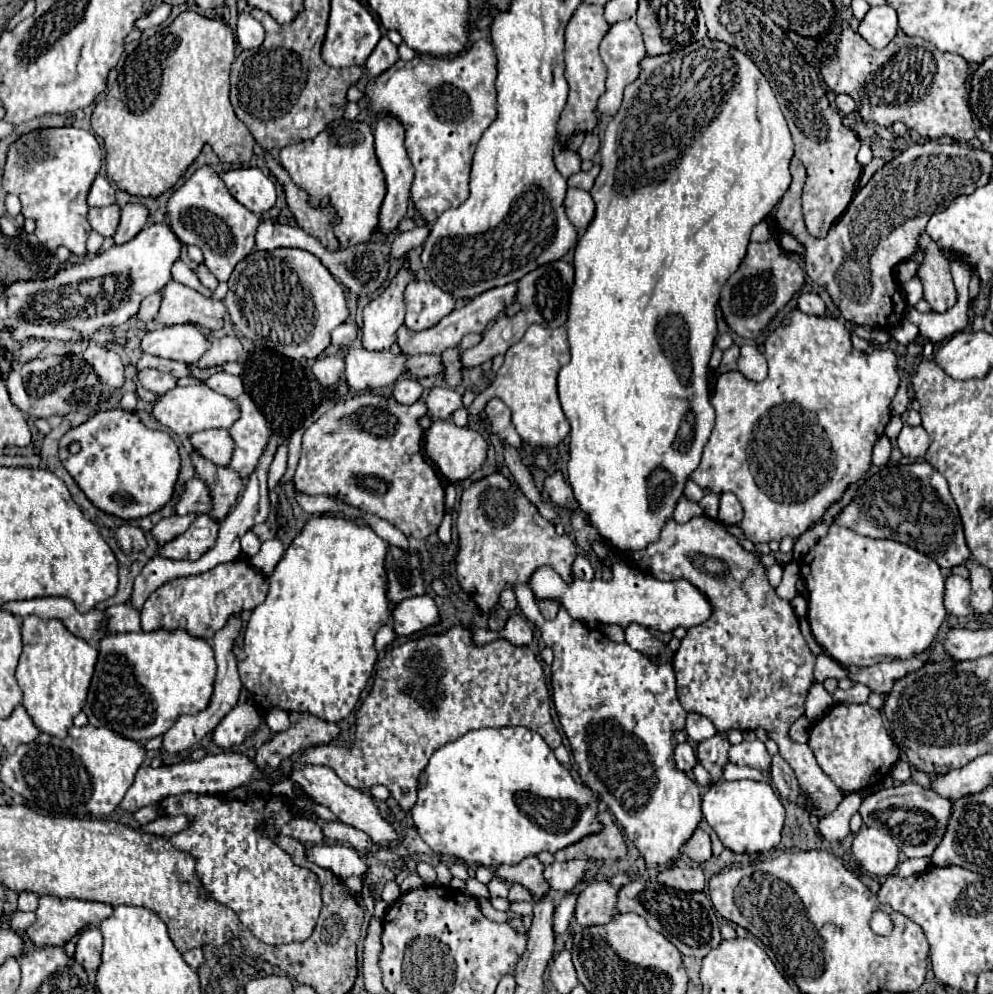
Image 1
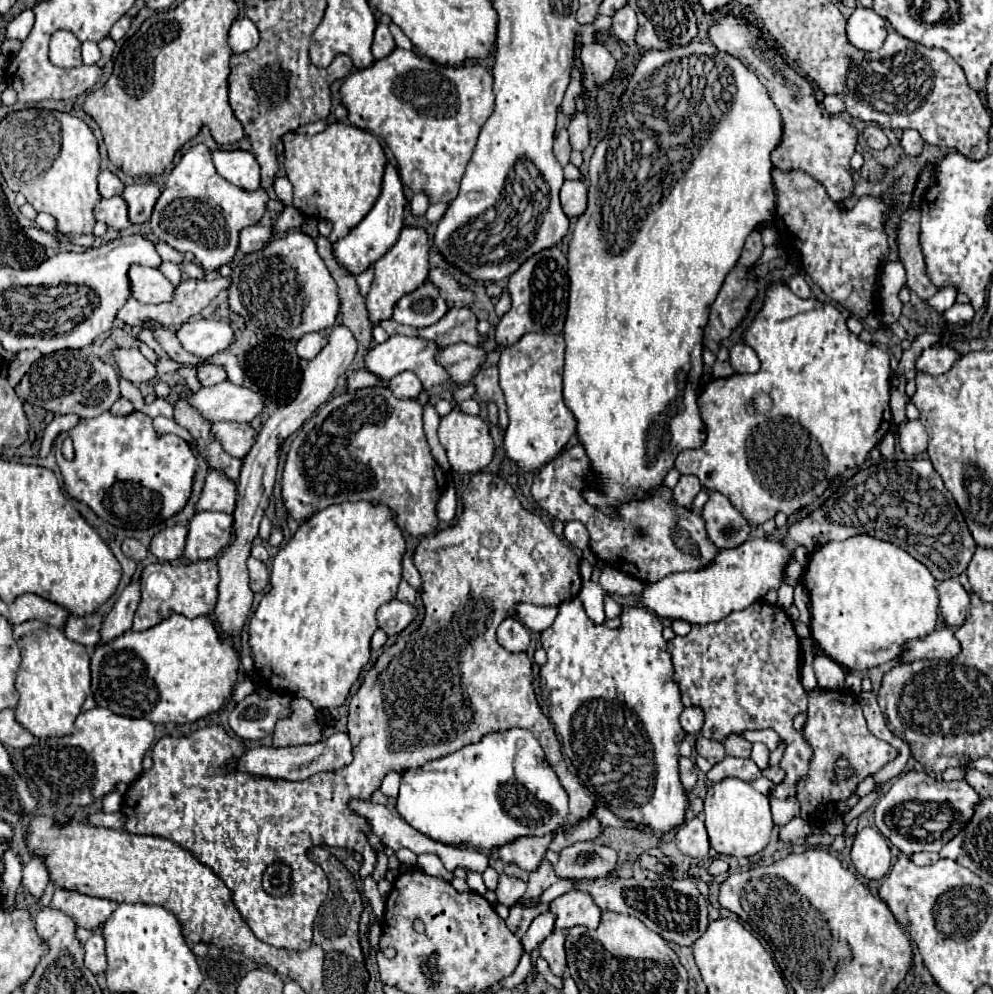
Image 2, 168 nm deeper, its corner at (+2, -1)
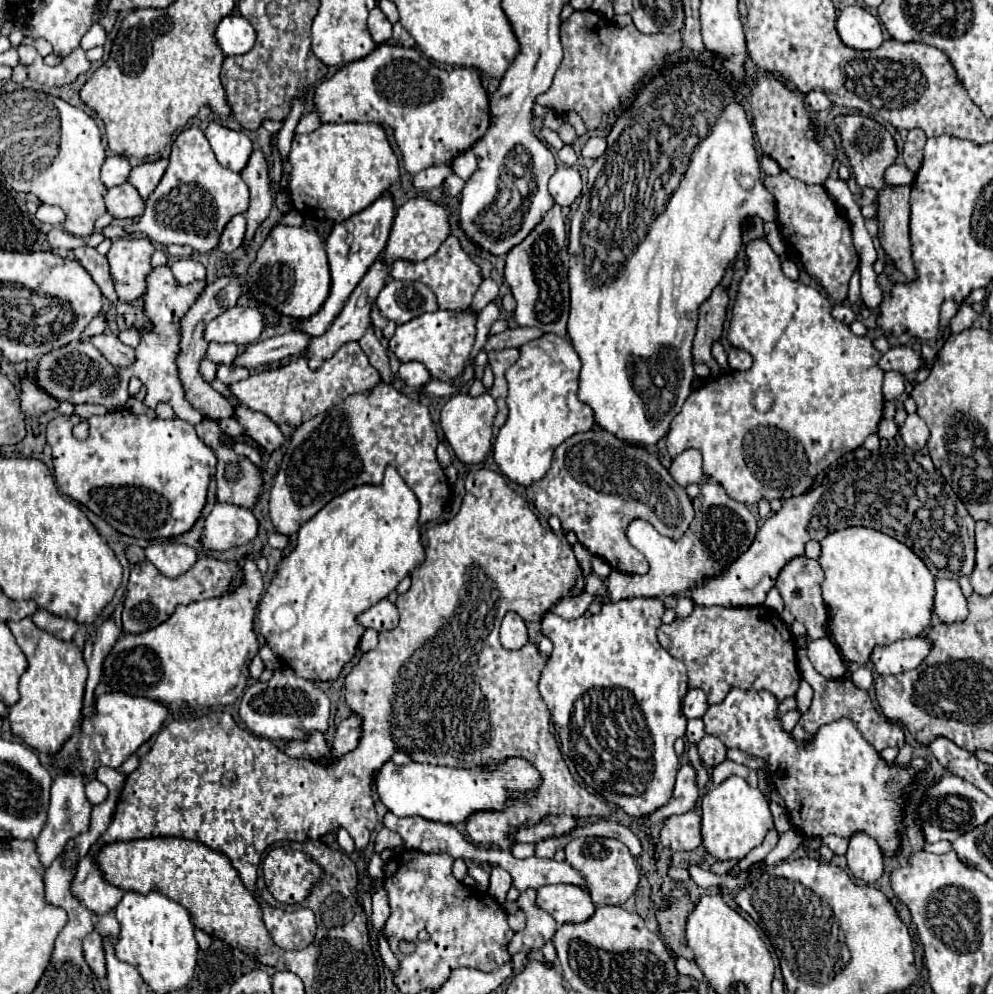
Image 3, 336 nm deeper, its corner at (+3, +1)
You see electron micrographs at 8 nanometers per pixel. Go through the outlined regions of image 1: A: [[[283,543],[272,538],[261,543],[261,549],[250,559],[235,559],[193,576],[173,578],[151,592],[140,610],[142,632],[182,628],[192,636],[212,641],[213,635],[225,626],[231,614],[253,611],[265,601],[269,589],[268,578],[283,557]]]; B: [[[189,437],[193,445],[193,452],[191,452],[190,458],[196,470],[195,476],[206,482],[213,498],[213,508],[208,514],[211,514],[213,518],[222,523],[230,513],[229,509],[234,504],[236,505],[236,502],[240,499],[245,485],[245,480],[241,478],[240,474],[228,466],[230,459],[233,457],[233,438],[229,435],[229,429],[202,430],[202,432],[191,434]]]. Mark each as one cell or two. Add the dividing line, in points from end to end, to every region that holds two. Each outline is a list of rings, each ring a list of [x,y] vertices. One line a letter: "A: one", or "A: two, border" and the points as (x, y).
A: two, border (246, 560), (257, 569), (267, 578)
B: two, border (193, 449), (218, 465), (227, 465)

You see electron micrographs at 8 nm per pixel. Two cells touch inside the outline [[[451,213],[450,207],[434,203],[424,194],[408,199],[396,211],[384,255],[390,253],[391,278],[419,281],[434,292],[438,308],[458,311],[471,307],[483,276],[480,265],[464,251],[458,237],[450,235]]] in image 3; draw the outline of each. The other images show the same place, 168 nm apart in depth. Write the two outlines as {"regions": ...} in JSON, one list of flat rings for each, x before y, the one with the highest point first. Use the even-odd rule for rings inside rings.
{"regions":[[[425,195,408,199,404,205,397,209,390,236,384,250,389,266,398,258,408,261,422,261,434,255,444,240,450,236,450,214,452,211,446,205,439,205,427,199]],[[450,235,434,255,422,261,413,262,405,258,396,259,391,265,389,276,397,280,419,281,419,283,427,285,434,292,440,309,458,311,471,307,474,294,483,281,482,269,464,251,458,240,458,237]]]}

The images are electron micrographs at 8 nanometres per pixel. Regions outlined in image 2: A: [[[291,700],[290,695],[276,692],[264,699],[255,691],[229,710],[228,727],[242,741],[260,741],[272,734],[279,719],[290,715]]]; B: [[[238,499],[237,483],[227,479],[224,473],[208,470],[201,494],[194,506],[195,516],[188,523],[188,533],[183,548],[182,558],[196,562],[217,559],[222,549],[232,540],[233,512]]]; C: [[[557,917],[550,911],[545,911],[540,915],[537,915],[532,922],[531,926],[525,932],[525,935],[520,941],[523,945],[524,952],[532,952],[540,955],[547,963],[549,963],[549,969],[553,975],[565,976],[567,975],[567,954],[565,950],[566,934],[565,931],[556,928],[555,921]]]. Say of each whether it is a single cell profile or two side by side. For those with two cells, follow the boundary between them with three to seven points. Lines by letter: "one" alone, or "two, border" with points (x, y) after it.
A: one
B: two, border (195, 513), (200, 510), (214, 510), (231, 514)
C: two, border (556, 928), (538, 945), (536, 952)

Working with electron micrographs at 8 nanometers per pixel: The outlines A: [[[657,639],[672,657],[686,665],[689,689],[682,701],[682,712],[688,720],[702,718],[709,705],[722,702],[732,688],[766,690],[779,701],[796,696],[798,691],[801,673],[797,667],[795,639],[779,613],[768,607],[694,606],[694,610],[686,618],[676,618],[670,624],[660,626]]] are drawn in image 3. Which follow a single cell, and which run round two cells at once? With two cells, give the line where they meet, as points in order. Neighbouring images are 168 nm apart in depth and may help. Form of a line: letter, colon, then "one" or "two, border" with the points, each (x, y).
A: two, border (689, 688), (701, 688), (705, 692), (709, 704)

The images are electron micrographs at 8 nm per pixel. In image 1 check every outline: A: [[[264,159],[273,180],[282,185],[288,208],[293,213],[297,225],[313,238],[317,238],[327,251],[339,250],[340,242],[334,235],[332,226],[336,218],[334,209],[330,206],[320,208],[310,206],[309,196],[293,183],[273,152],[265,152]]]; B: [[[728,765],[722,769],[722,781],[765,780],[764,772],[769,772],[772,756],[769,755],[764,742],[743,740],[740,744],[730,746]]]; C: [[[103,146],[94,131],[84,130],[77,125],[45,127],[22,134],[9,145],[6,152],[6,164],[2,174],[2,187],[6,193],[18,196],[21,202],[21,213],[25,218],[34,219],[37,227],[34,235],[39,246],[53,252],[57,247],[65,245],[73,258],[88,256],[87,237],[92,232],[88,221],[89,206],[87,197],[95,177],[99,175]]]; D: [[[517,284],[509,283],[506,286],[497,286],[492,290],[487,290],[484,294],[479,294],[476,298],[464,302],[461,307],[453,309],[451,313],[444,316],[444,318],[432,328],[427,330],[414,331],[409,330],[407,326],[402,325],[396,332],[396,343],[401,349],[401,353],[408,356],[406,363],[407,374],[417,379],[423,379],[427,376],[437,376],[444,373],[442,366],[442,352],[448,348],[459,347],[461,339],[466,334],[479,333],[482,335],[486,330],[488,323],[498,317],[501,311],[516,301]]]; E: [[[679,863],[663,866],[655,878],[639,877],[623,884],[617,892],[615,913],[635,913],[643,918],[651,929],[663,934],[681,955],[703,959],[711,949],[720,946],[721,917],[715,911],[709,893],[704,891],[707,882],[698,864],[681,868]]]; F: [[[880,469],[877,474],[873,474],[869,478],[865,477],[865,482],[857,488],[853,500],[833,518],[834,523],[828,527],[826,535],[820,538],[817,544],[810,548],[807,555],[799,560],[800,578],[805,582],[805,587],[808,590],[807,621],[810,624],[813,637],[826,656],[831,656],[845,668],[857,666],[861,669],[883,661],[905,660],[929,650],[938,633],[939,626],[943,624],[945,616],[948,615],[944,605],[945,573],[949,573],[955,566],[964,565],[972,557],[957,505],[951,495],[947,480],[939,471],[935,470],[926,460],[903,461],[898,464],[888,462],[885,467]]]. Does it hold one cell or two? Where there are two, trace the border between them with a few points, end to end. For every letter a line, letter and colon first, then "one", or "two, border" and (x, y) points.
A: one
B: two, border (728, 763), (748, 765), (763, 772)
C: one
D: two, border (439, 355), (437, 353), (418, 353), (408, 357)
E: two, border (654, 878), (664, 885), (669, 885), (673, 888), (685, 891), (703, 891)
F: two, border (833, 523), (869, 537), (888, 538), (906, 543), (920, 553), (928, 555), (945, 572)

